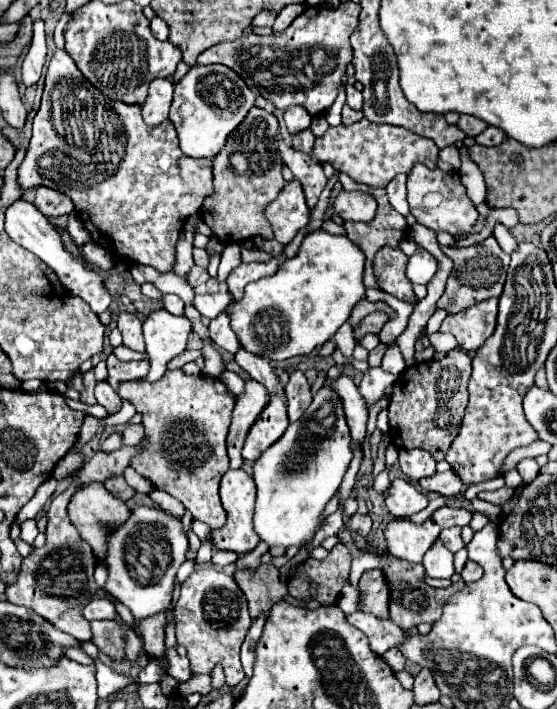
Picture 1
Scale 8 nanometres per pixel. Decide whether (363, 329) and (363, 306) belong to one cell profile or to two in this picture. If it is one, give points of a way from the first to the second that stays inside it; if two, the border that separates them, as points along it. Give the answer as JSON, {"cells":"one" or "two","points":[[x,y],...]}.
{"cells":"two","points":[[353,328],[356,328],[356,325],[359,325],[359,322],[370,313],[386,313],[389,320]]}

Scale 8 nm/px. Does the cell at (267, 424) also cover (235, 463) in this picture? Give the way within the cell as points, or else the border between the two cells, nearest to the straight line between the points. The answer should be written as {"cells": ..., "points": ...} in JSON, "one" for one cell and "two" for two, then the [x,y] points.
{"cells":"two","points":[[245,460],[242,457],[242,449],[246,437],[250,429],[253,428],[254,423],[261,417],[266,405],[269,405],[271,394]]}

